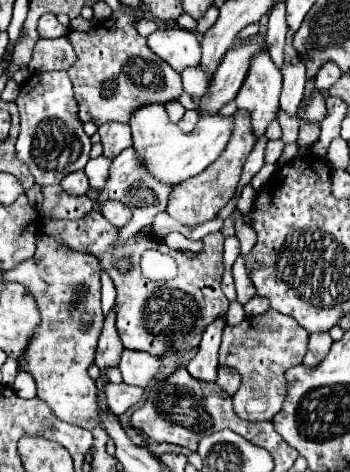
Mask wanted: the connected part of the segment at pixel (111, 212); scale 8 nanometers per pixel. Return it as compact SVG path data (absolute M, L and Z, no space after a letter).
M105 202L101 206L101 214L117 228L125 226L131 218L131 210L127 210L127 206L123 206L121 202Z

